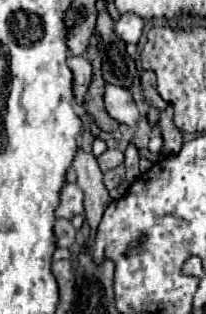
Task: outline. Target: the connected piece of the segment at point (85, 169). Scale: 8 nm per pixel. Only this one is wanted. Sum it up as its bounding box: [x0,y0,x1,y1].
[73,150,111,232]

